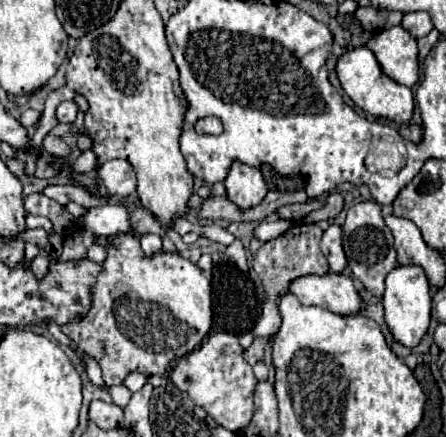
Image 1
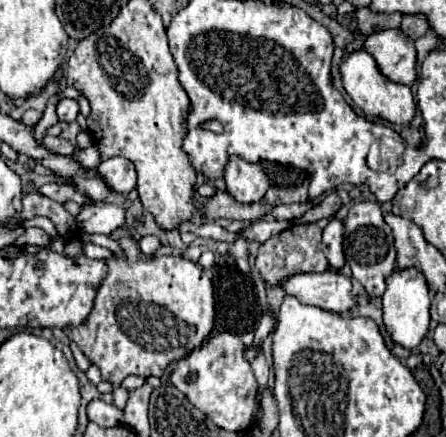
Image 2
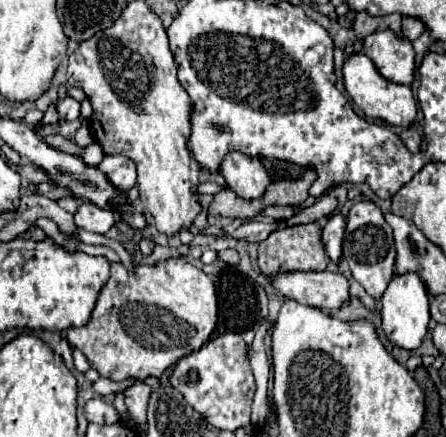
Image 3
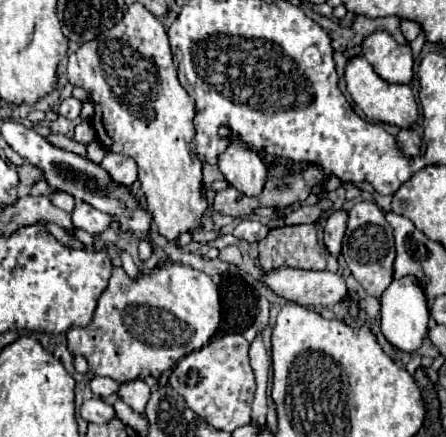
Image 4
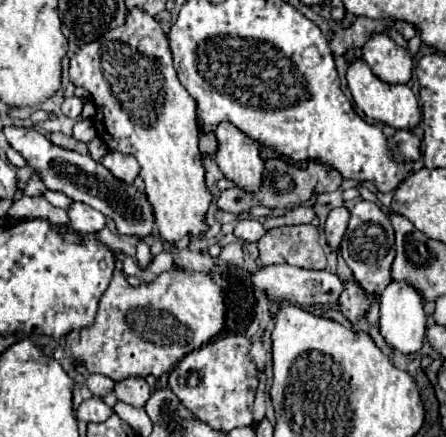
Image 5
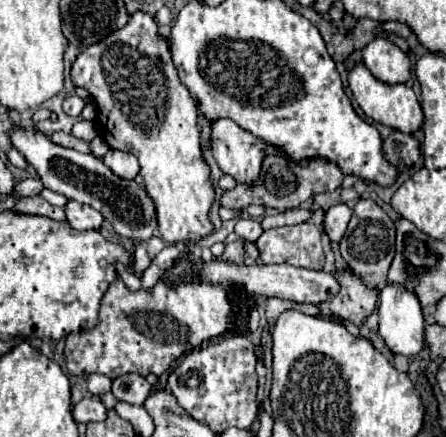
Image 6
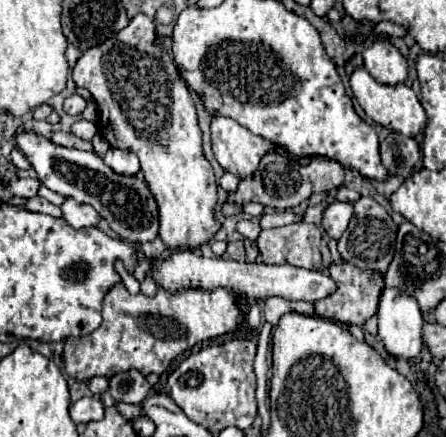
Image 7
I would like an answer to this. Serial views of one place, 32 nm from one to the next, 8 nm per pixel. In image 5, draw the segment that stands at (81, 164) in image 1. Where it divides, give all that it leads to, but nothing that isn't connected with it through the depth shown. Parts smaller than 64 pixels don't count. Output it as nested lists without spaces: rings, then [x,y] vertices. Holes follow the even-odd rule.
[[[94,138],[94,140],[88,144],[88,154],[90,154],[90,158],[96,160],[96,162],[100,162],[106,152],[108,152],[108,148],[104,148],[104,142],[102,142],[100,138]]]

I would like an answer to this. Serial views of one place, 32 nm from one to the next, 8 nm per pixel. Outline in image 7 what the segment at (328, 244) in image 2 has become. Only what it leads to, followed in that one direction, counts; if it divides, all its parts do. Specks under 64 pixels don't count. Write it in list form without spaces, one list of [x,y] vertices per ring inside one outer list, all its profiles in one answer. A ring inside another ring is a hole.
[[[332,202],[326,210],[324,210],[324,220],[322,220],[322,226],[324,226],[324,230],[328,232],[328,236],[330,238],[334,238],[334,240],[338,240],[342,234],[344,234],[344,230],[348,228],[348,222],[350,222],[350,218],[352,218],[352,206],[350,204],[346,204],[346,202]]]

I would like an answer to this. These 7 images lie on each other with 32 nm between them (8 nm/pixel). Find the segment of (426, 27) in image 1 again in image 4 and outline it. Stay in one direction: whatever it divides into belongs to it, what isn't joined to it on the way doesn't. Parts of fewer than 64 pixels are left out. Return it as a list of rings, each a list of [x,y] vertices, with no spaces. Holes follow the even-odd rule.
[[[402,20],[400,28],[402,28],[402,34],[404,34],[404,38],[408,42],[412,42],[422,32],[422,26],[418,22],[414,22],[414,20]]]

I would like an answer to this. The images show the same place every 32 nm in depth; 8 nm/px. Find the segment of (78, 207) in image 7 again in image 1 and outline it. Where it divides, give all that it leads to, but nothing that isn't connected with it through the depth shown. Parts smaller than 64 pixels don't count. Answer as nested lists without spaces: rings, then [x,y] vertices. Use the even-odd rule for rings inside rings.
[[[106,204],[100,208],[90,208],[82,218],[78,218],[78,224],[84,224],[84,228],[94,232],[96,236],[106,238],[132,232],[130,216],[124,204]]]

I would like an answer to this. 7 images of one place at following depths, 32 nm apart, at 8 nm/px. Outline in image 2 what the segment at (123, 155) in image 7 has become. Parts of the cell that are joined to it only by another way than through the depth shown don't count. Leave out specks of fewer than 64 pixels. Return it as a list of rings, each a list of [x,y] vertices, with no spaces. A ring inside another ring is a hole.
[[[116,156],[112,160],[100,162],[98,174],[112,192],[126,196],[136,188],[136,170],[132,168],[132,162],[126,158]]]

